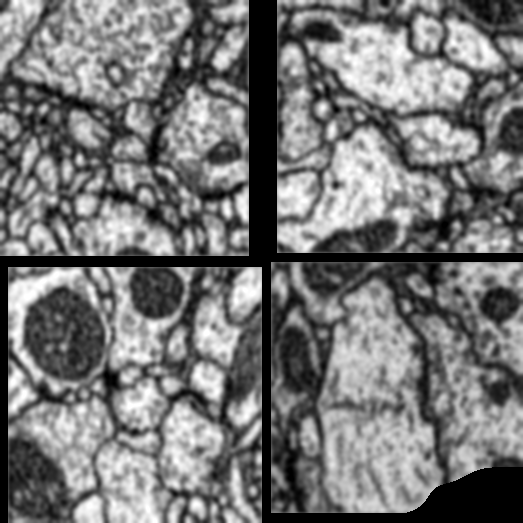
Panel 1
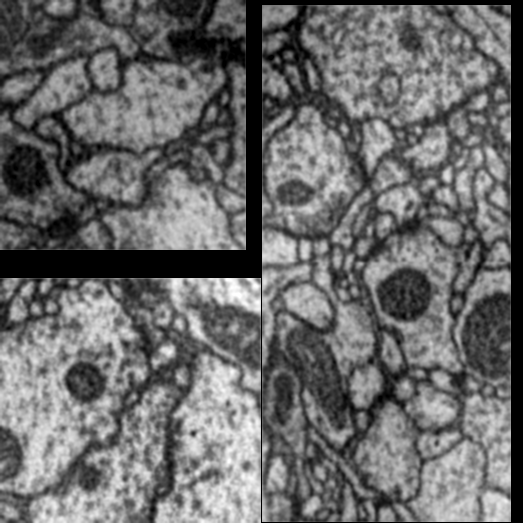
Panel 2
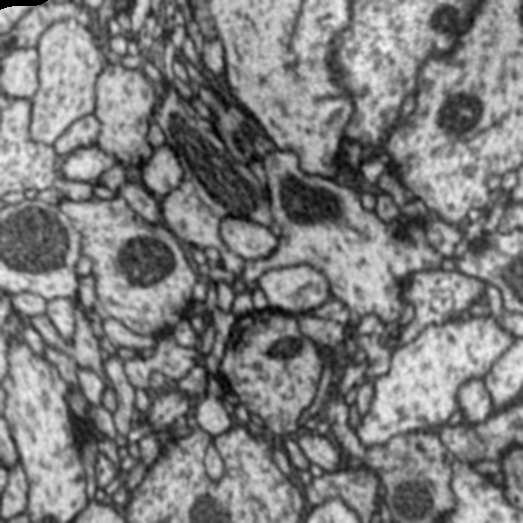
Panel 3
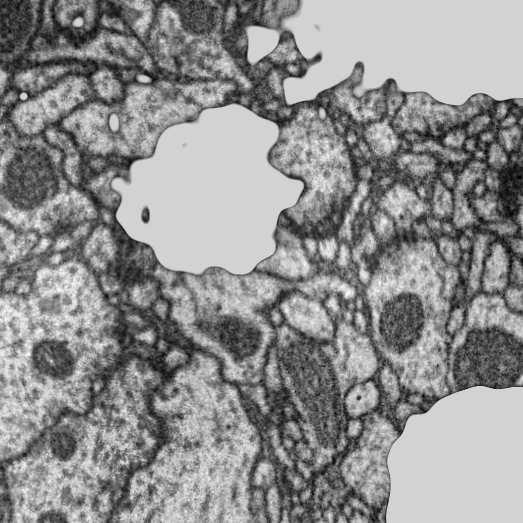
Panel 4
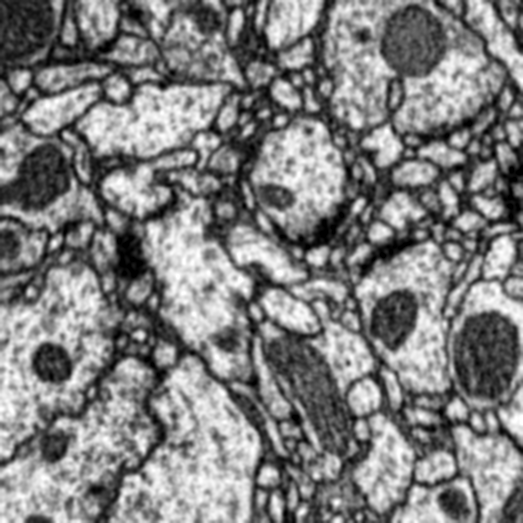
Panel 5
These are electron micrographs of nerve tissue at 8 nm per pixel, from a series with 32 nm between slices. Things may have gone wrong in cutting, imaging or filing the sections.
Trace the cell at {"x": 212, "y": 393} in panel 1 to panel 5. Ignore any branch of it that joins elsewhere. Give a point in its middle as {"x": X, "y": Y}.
{"x": 365, "y": 397}

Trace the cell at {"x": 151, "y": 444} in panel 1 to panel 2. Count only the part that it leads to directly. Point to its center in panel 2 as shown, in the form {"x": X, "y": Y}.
{"x": 431, "y": 443}

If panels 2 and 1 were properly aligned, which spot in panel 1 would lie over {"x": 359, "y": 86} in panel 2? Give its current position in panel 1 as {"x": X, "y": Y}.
{"x": 143, "y": 70}

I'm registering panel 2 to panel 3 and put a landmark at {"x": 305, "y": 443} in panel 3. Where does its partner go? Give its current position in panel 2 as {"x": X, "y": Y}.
{"x": 286, "y": 91}

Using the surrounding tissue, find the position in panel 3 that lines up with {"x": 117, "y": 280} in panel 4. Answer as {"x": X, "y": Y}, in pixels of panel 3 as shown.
{"x": 412, "y": 215}

